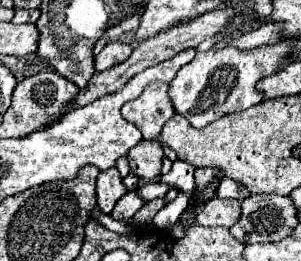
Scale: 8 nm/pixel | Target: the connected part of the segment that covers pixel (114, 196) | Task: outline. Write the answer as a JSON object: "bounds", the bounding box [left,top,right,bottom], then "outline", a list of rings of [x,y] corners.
{"bounds":[96,167,128,213],"outline":[[[110,167],[108,171],[98,173],[98,187],[96,187],[96,197],[98,197],[98,209],[102,213],[112,213],[116,201],[126,193],[128,189],[122,183],[122,177],[116,167]]]}

